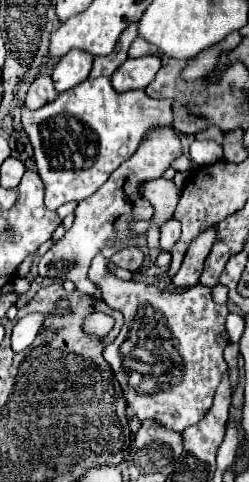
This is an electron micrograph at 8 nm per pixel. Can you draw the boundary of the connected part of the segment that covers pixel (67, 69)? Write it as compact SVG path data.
M78 50L62 56L62 60L58 60L58 64L54 66L54 72L52 72L56 90L66 92L66 90L78 86L80 82L84 82L92 70L92 60L94 60L94 56L90 56L88 52L78 52Z

